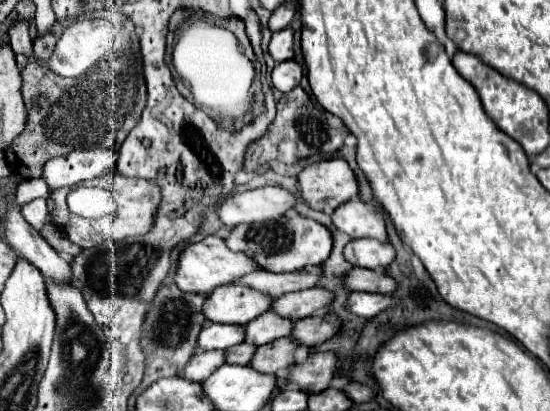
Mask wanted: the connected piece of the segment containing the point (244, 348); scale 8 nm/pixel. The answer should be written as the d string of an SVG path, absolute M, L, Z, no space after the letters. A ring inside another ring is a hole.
M240 343L240 345L234 345L232 349L226 349L224 355L226 355L226 363L232 363L232 365L248 365L252 355L254 355L254 345L246 345L246 343Z

